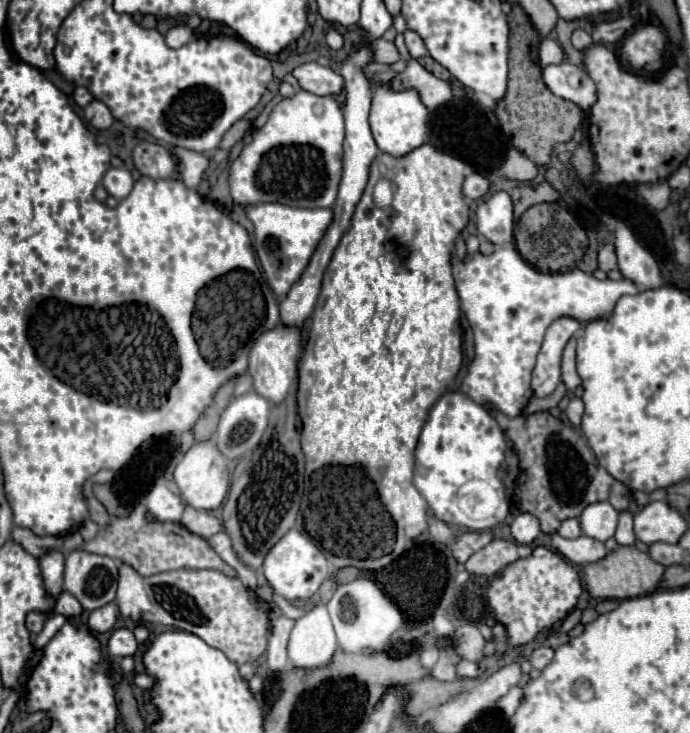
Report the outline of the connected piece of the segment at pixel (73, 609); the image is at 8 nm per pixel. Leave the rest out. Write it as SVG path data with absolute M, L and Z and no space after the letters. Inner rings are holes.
M66 591L58 597L56 601L56 607L54 607L54 613L60 613L64 617L78 617L82 615L82 605L72 597L72 595L66 595Z

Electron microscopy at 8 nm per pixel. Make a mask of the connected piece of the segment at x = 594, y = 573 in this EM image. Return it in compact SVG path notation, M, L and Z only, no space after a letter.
M618 545L614 551L610 551L600 561L584 565L582 573L584 573L584 583L588 587L588 593L592 597L596 597L596 599L632 599L632 597L640 597L644 593L652 593L662 579L664 567L660 563L654 563L648 553L642 553L636 547Z

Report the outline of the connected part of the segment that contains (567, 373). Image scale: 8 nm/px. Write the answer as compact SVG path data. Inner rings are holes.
M574 337L566 343L562 353L562 381L570 391L574 391L582 383L582 379L576 373L576 339Z

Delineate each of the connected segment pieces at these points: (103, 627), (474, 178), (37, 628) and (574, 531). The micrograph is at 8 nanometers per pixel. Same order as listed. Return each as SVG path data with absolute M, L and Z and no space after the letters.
M108 603L106 607L100 607L98 611L92 611L90 613L90 619L88 619L88 625L92 631L96 633L104 633L104 631L110 631L116 623L116 603Z
M472 173L462 183L462 195L464 197L470 197L470 199L480 199L480 197L486 195L488 187L490 187L490 181L484 175Z
M30 612L28 619L26 619L26 627L32 631L32 633L40 633L42 627L44 627L44 621L50 617L50 613Z
M566 519L566 521L562 521L562 525L560 525L560 529L558 529L558 535L566 537L566 539L576 539L576 537L580 537L580 535L582 535L582 529L580 529L578 519Z

